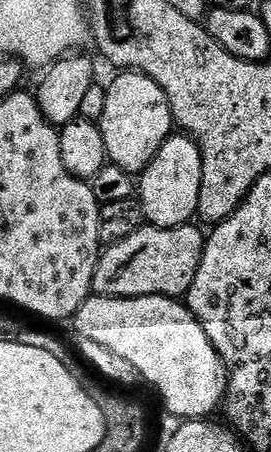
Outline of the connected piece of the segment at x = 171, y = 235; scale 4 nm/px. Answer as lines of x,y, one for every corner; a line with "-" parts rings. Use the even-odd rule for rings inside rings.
190,223
174,229
143,227
135,235
108,246
97,259
93,293
98,297
184,298
195,279
195,271
199,271
207,240
206,234
195,226

